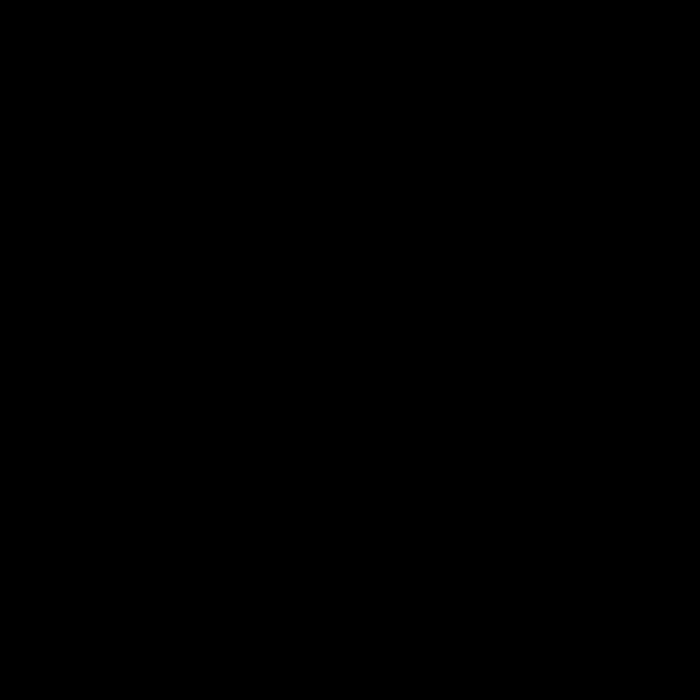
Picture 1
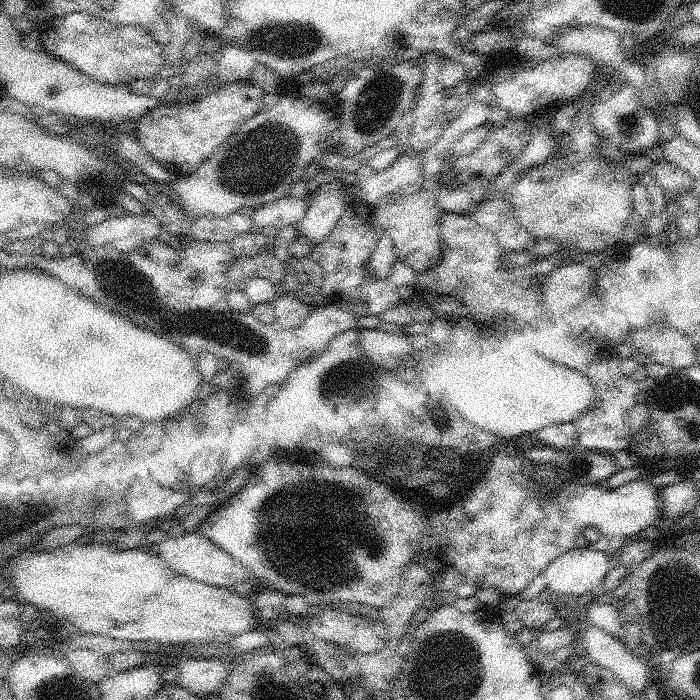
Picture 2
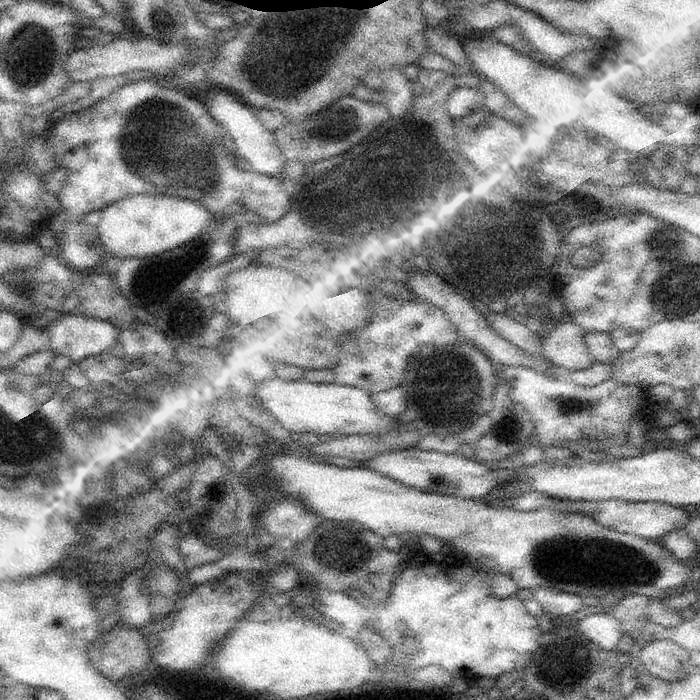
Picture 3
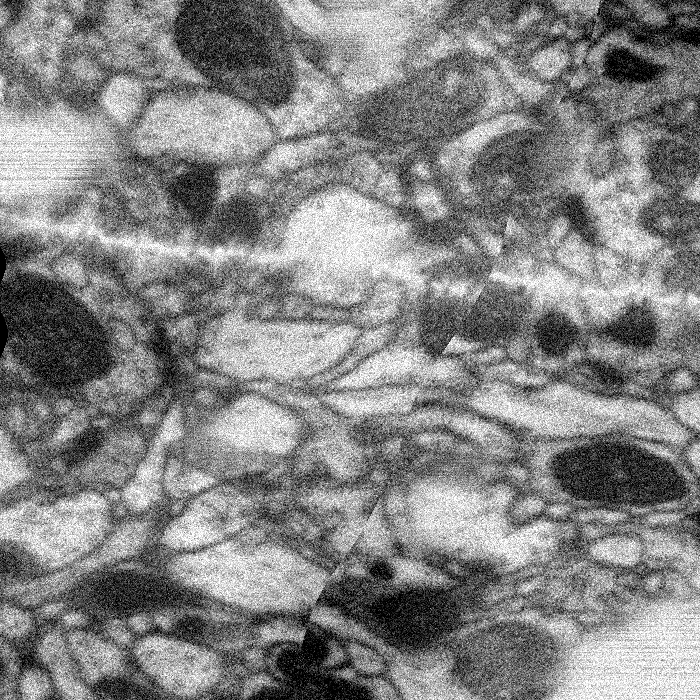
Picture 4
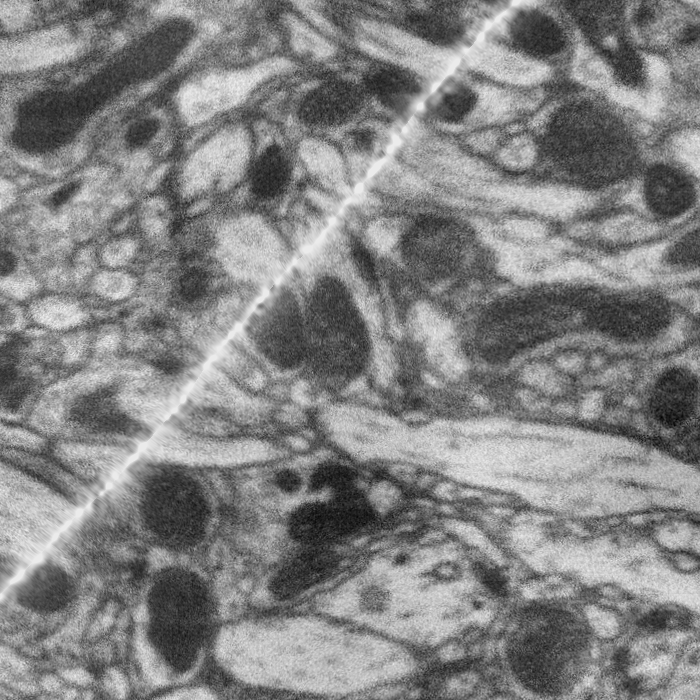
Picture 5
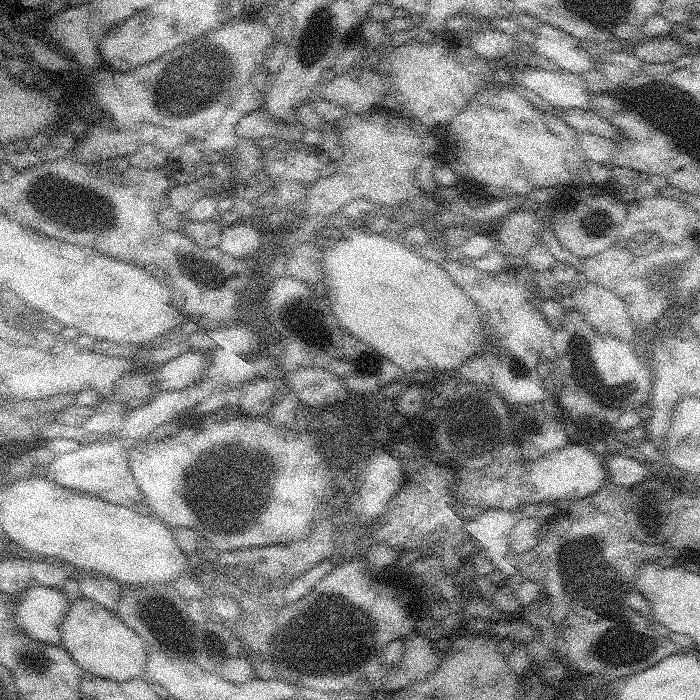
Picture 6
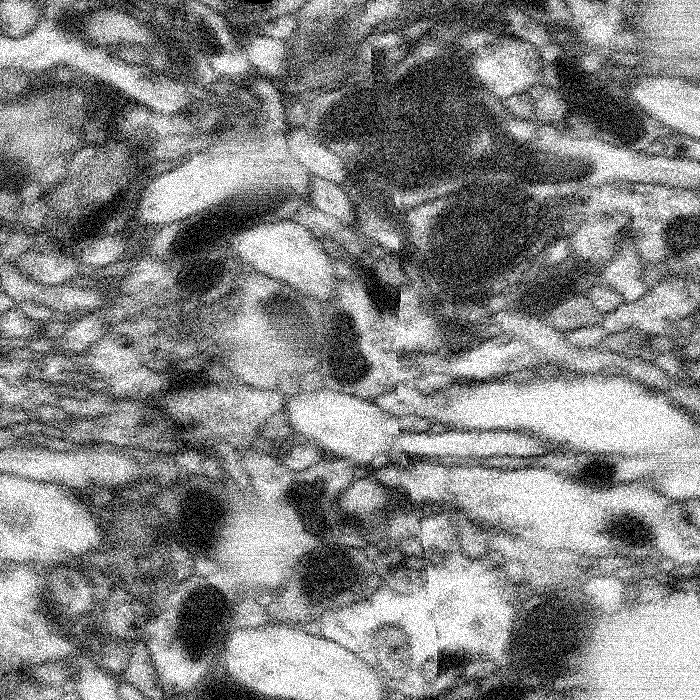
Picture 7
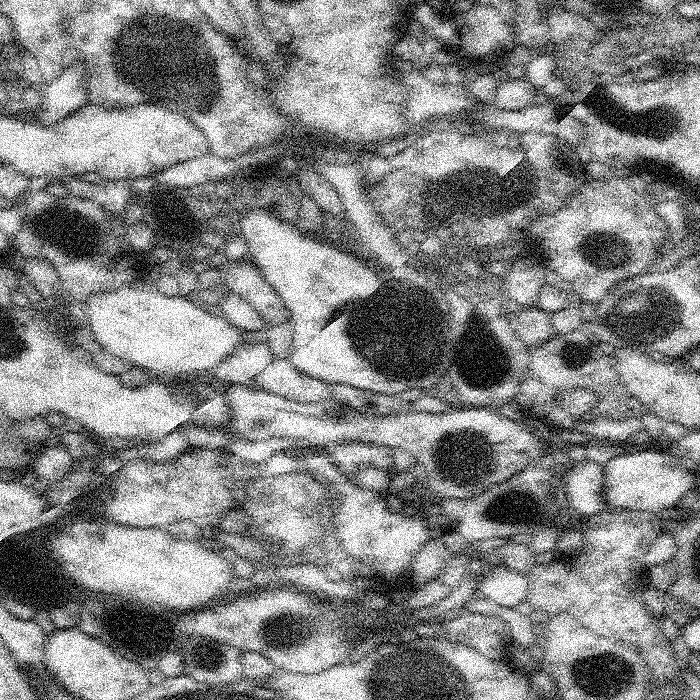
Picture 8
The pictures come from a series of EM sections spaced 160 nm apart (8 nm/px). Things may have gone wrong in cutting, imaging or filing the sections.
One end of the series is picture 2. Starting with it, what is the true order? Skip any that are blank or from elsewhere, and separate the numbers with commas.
2, 6, 8, 4, 3, 7, 5

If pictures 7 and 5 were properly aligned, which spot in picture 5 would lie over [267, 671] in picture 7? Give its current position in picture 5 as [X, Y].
[240, 658]

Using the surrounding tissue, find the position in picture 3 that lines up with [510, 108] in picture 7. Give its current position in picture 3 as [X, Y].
[479, 170]

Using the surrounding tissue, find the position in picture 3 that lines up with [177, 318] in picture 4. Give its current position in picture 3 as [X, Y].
[148, 395]

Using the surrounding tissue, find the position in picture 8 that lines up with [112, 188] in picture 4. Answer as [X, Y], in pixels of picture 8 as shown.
[43, 196]

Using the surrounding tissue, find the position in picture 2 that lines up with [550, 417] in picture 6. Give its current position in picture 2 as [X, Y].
[630, 453]

